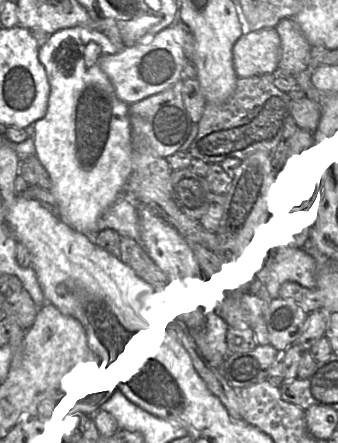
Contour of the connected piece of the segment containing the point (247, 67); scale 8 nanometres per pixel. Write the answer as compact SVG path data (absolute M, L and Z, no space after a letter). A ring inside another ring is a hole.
M276 29L244 33L232 48L238 78L273 75L278 69L280 38Z

